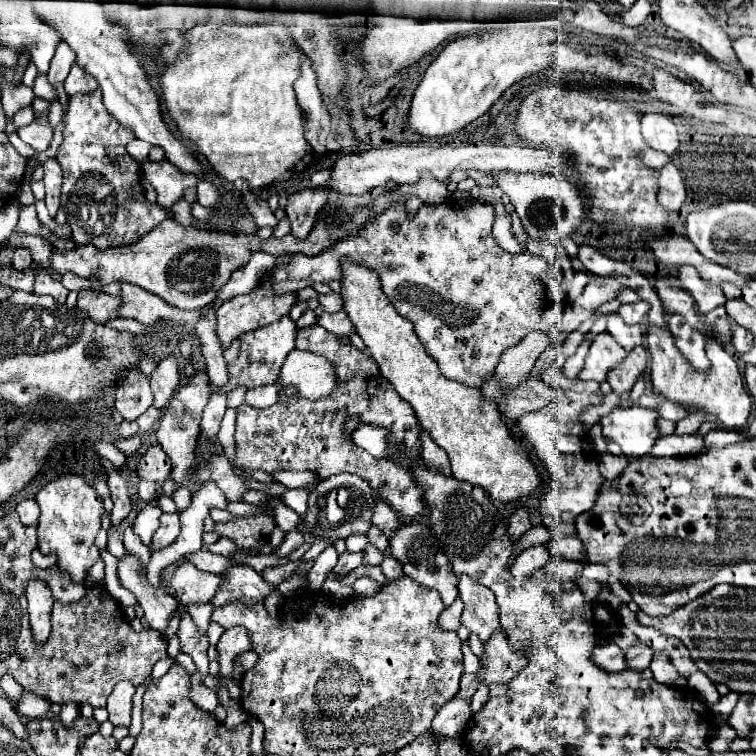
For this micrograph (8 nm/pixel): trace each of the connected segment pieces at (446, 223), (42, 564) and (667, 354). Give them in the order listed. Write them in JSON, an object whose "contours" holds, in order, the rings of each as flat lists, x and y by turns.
{"contours":[[[458,199,458,201,446,201,446,203,440,203,440,205,422,205,418,209,418,213,414,217,408,215,406,211,406,203,394,203,390,205,386,211,382,211,382,215,378,215,372,223,364,225,360,229,360,233,356,236,350,236,342,241,339,241,328,247,326,251,322,251,320,255,290,255,290,261,288,263,282,263,278,267,274,267,274,271,270,273,270,283,272,283,272,291,276,295,282,295,282,293,292,293,292,291,300,291,312,283,328,283,328,281,340,281,342,279,342,257,348,257,357,263,362,263,366,267,370,267,372,271,376,271,380,275,380,281,382,281,382,291,384,295,390,299,390,303,394,305,394,309,412,321,414,325,414,331,418,335,418,339,424,343,426,351,436,359,436,363,440,365,442,373,450,379,458,379,460,383,468,385,468,387,480,387,482,385,482,379,486,375,490,375,496,365,500,363,500,357,506,349,514,347,516,343,520,343,524,339,524,335,530,331,530,329,540,329,540,331,546,331,550,333,552,329,560,329,560,313,562,313,562,307,566,301,556,301,548,287,546,287,546,271,548,271,548,261,542,257,542,255,532,255,528,251,522,251,518,255,512,255,508,251,504,251,494,235,492,235,492,221,494,221,494,207,490,203,480,203,476,199]],[[38,548,34,549,31,553,33,564,41,569,47,569,56,564,56,555,44,555]],[[646,327,646,333,648,333,648,349,652,357,652,387,656,393,662,393,666,399,690,407,690,411,702,411,704,415,724,425,726,429,742,429,746,425,752,411,752,401,746,391,736,359,730,353,726,353,722,345,708,339,706,349,710,359,710,369,696,371,672,345,672,335,668,327]]]}

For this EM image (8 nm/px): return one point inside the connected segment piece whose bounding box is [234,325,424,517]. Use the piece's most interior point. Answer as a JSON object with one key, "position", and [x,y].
{"position":[296,434]}

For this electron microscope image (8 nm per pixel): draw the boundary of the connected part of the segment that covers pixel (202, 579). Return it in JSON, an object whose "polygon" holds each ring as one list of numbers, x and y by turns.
{"polygon":[[190,561,180,563,170,583,162,581,164,587,170,585,170,589,174,589,174,597,178,599,180,605,208,603,216,595,216,591,222,587,222,583,224,583,222,575,198,571,196,567,192,567]]}

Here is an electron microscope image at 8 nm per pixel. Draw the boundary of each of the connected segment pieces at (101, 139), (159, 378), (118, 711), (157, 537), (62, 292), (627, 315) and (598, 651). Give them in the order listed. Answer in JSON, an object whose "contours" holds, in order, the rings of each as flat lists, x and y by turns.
{"contours":[[[100,89,70,97,64,141,56,159,64,173,62,211,68,217,72,237,78,245,92,243,98,249,126,247,170,217,170,209,150,205,144,197,140,163,126,151,132,139,134,133,106,111]],[[168,355,160,361,160,365,150,375,150,385,154,391,154,407,162,409,172,399,176,387,180,385,178,359,174,355]],[[120,681,114,687,114,691,108,697,108,705,106,705,112,725,118,725,118,727,128,727,130,725,134,693,136,693,136,687,130,681]],[[164,513,164,515,160,517,160,527,158,527,158,531,154,533,154,537,152,537,150,545,148,545,150,553,168,547,168,545,178,537,178,533,180,533,178,515,176,515,176,513,172,513,172,515,170,515,170,513]],[[38,273,36,275,34,293,38,293,38,295,52,295,58,303,64,303,66,295,68,295,68,289,64,289,60,281,52,279,50,273]],[[636,301,636,303,626,303,618,309,618,315,628,323,628,325,636,325,642,323,646,313,648,313,650,305,646,301]],[[614,641,596,645,594,653,592,653,592,659,604,671,622,671,626,667,624,653,622,653,622,649]]]}

